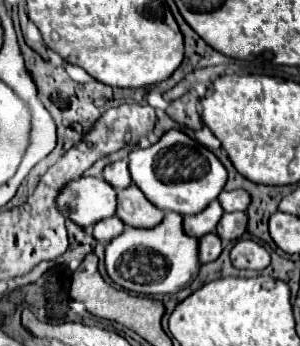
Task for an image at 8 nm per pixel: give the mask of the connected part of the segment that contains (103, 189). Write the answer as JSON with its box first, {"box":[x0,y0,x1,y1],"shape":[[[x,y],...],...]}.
{"box":[59,176,117,226],"shape":[[[81,176],[71,180],[59,194],[59,208],[79,226],[93,226],[95,222],[109,218],[117,208],[117,194],[103,178]]]}

